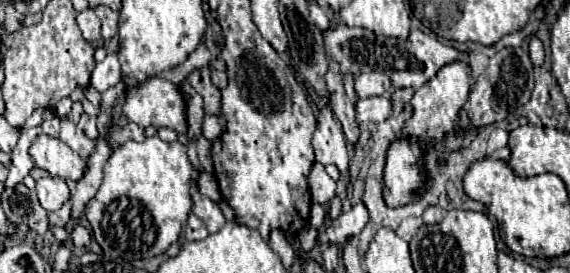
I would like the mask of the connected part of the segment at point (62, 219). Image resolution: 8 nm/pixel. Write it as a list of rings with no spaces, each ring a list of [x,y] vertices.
[[[64,202],[64,206],[58,212],[50,214],[50,224],[54,226],[66,226],[70,220],[70,202]]]

